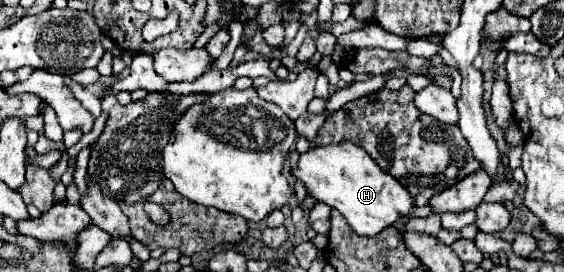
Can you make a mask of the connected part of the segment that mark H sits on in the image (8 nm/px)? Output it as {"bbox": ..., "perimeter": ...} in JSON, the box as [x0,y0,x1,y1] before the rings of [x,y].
{"bbox":[290,141,414,237],"perimeter":[[[352,141],[310,147],[306,153],[300,153],[298,165],[292,167],[290,173],[306,187],[306,193],[310,193],[314,201],[338,209],[360,237],[378,235],[398,221],[398,217],[414,209],[412,195],[394,177],[384,173],[376,161]]]}

